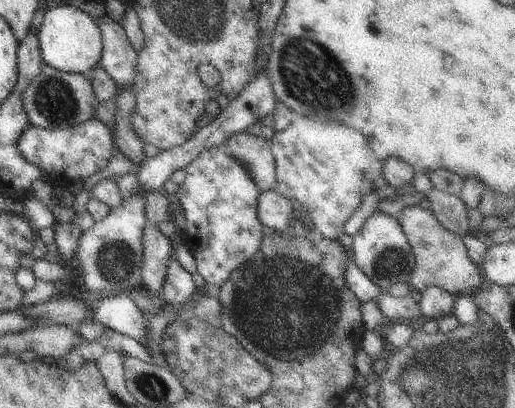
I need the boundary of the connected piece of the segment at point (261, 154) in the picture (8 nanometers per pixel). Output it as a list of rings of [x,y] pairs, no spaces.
[[[239,131],[225,141],[224,148],[243,162],[261,193],[276,189],[276,165],[270,142],[248,131]]]

